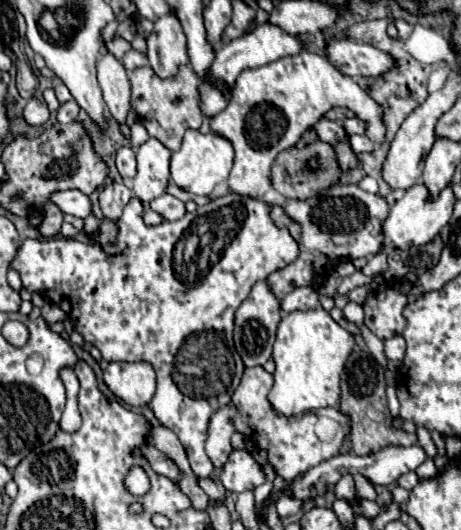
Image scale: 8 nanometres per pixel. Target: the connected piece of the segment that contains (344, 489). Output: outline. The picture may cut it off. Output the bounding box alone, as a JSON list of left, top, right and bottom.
[334,476,360,504]

